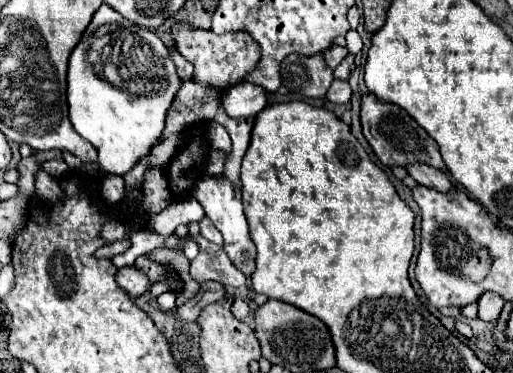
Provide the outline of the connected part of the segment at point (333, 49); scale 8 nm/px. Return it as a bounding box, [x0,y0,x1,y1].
[324,46,348,70]

